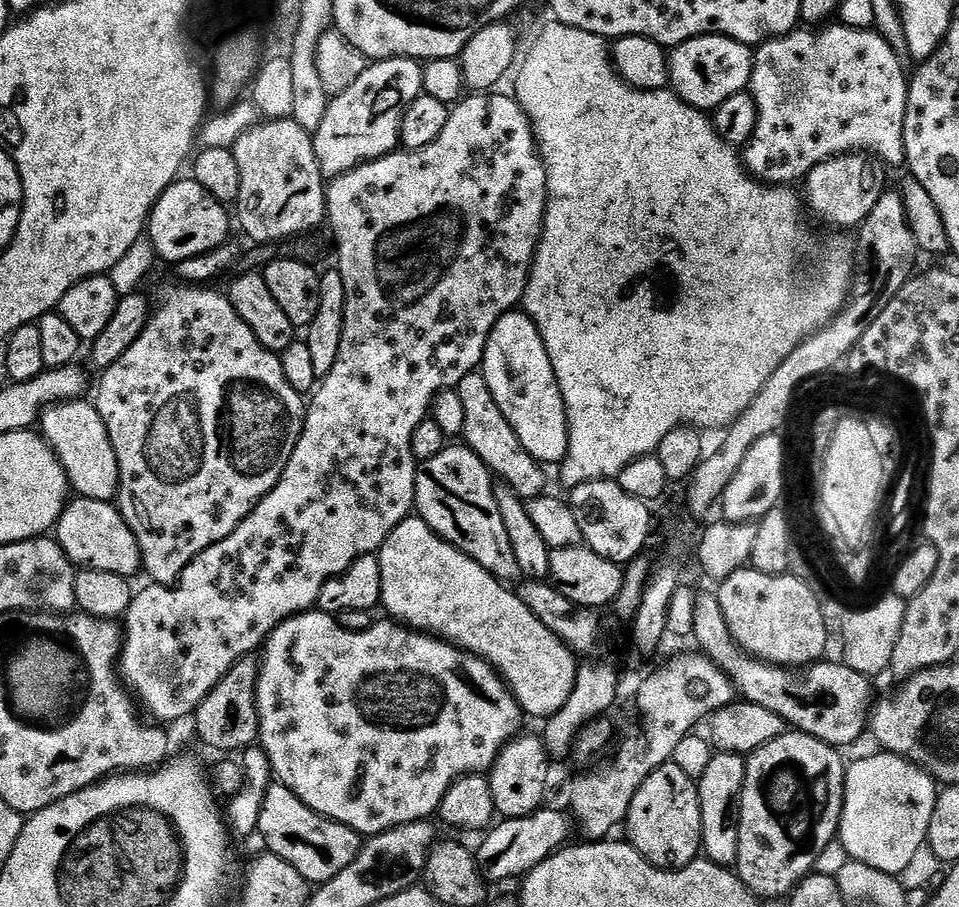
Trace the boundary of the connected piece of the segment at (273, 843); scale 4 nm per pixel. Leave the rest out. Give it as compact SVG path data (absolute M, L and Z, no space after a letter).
M272 782L262 802L259 835L264 835L264 844L271 855L282 858L306 878L309 885L325 884L334 874L342 874L354 858L358 858L362 847L361 833L347 828L336 820L319 816L314 809L306 806L284 784Z

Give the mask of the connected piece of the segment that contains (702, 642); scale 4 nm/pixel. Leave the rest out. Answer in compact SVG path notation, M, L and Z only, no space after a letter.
M703 591L697 595L693 637L700 647L697 649L728 675L733 689L739 695L741 692L744 695L741 697L747 703L774 710L774 714L781 716L795 731L805 732L807 736L813 736L842 750L869 727L870 705L874 700L872 688L868 685L871 684L869 677L843 662L817 662L795 670L785 670L748 655L730 634L728 623L720 609L719 595L712 593L711 596Z

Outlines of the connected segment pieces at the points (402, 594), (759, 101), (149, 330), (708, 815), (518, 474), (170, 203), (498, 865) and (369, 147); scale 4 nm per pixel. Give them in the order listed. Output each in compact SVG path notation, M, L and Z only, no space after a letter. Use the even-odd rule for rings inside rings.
M409 518L404 520L398 527L392 531L389 536L384 539L384 544L378 550L380 557L380 569L382 570L382 594L380 595L380 604L389 612L393 621L399 622L415 631L431 634L439 639L448 641L449 644L455 644L457 648L469 652L471 656L477 656L480 660L484 660L495 671L508 686L512 697L520 703L521 713L532 716L542 716L541 718L549 718L555 715L556 712L562 710L562 706L567 704L567 699L575 690L575 680L578 669L578 661L576 662L573 649L569 645L564 644L554 635L549 628L530 611L524 604L523 599L519 595L516 596L511 592L511 587L505 586L501 581L492 577L490 572L487 572L482 565L474 562L474 558L470 558L464 552L460 552L453 544L448 544L435 533L432 532L430 526L424 520L419 518Z
M833 23L833 28L824 28L821 32L800 32L793 30L784 36L774 36L764 41L755 49L752 62L752 83L750 91L756 103L756 129L751 140L742 152L742 163L755 179L773 186L792 186L795 180L803 181L808 173L814 170L823 160L831 160L834 156L845 154L867 154L879 158L885 165L905 163L904 159L904 119L906 118L906 102L908 101L909 77L904 76L905 65L900 64L894 50L875 30L867 28L845 28L843 24Z
M180 286L176 288L164 301L160 308L153 311L148 317L146 330L114 362L114 366L103 369L100 380L100 389L96 392L94 403L106 430L110 434L110 442L114 446L114 454L118 458L118 470L120 471L120 490L118 493L118 507L124 515L124 520L130 526L130 530L136 535L136 541L140 547L140 563L143 571L148 571L148 580L154 584L172 586L179 581L181 574L210 546L225 540L232 531L239 526L256 508L257 502L265 496L282 478L286 466L290 462L290 454L294 454L294 446L298 446L298 438L304 429L304 414L306 400L301 393L286 382L286 374L282 370L282 362L277 353L266 350L258 338L254 338L254 330L238 318L234 306L228 301L223 291L215 292L212 286ZM240 380L240 441L236 444L236 436L228 425L228 407L232 404L231 384Z
M717 751L713 755L706 774L698 781L700 805L702 806L702 852L714 864L735 865L738 854L738 805L744 788L743 755L735 752Z
M477 370L466 374L466 378L462 378L462 382L456 385L455 389L458 398L462 398L462 406L466 413L463 443L485 463L497 481L505 480L504 484L522 501L527 502L540 496L545 491L543 472L545 469L523 448L510 422L498 408L483 371Z
M195 178L177 179L171 184L152 208L152 215L146 225L147 239L152 241L157 257L161 261L179 262L189 260L198 254L206 254L229 239L228 212L229 209L219 204Z
M541 807L540 811L532 812L529 816L501 819L487 833L489 836L481 842L476 852L476 861L480 863L480 871L489 881L512 880L515 876L523 877L569 843L568 835L573 828L569 817L567 815L564 817L562 813L548 807Z
M393 56L391 60L378 60L369 63L364 72L345 92L335 93L328 101L326 116L312 138L314 154L320 163L320 171L325 177L335 178L354 170L360 164L377 160L397 151L401 147L400 127L402 118L414 102L424 92L424 70L419 60L407 60L404 56Z

